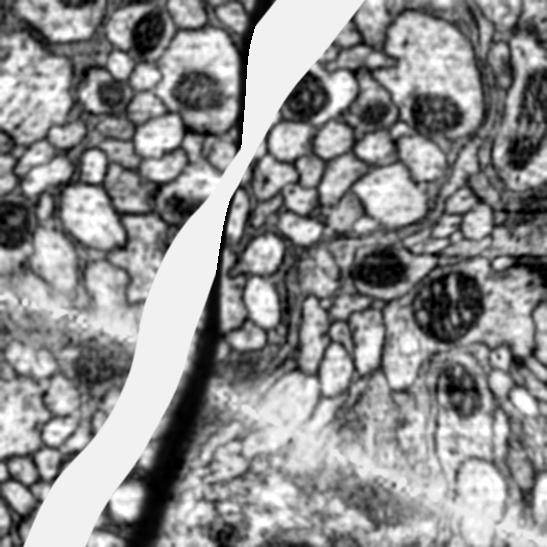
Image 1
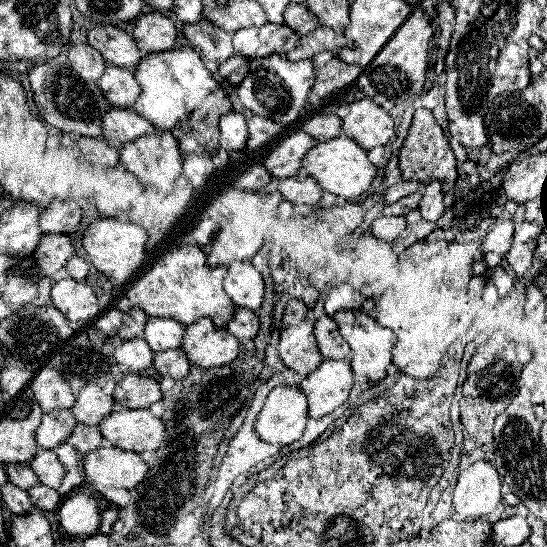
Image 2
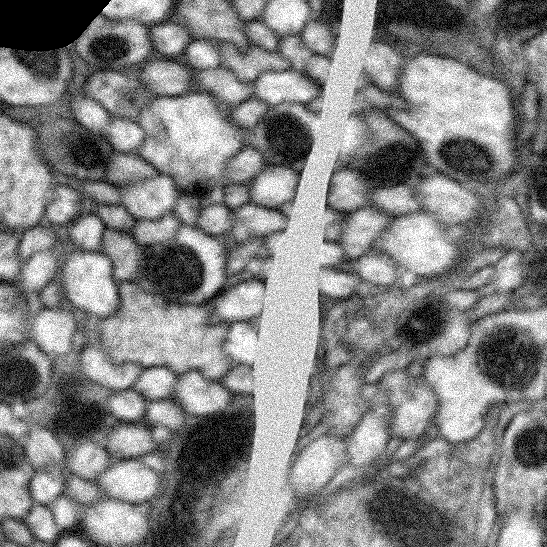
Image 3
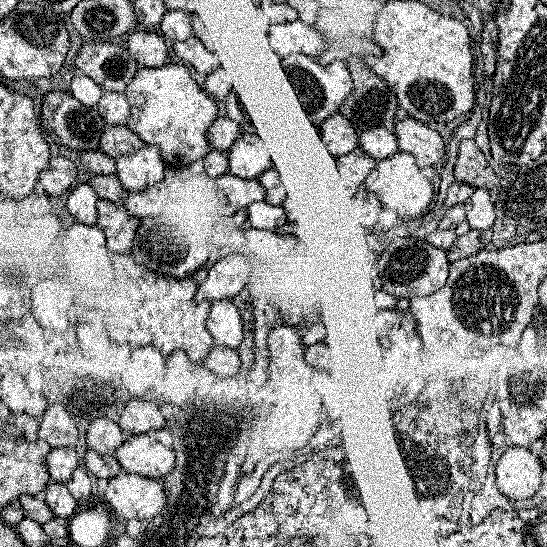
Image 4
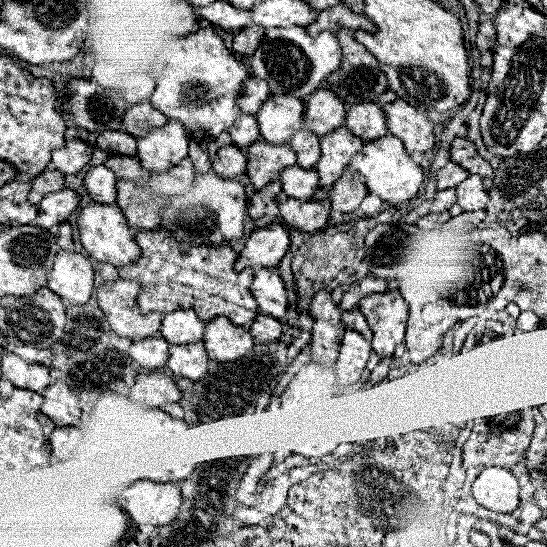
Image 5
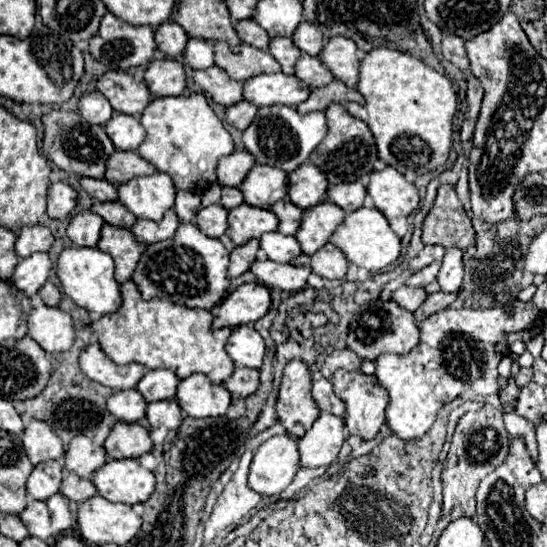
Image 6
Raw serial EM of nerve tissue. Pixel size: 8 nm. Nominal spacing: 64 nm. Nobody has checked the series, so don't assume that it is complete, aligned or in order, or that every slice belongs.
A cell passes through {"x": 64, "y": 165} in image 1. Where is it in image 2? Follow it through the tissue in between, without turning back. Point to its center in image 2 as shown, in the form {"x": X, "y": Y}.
{"x": 55, "y": 249}

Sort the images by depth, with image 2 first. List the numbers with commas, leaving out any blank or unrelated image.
2, 6, 3, 4, 5, 1

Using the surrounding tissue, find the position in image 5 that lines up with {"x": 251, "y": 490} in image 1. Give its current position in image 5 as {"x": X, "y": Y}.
{"x": 290, "y": 520}

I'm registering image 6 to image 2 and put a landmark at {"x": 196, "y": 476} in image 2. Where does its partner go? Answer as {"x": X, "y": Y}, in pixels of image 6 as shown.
{"x": 180, "y": 529}

